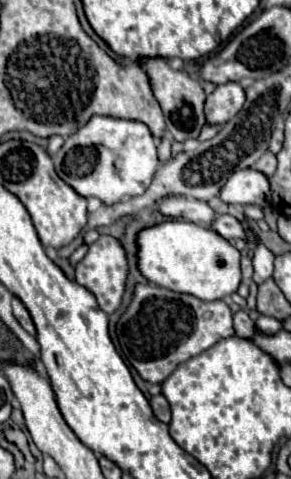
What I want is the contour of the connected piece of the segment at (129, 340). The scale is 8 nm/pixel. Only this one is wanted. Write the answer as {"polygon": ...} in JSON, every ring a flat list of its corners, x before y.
{"polygon":[[135,284,133,300,115,328,121,352,139,376,151,384,161,384,179,364,235,334,231,310,223,300,205,302,191,294,179,294,155,284]]}

